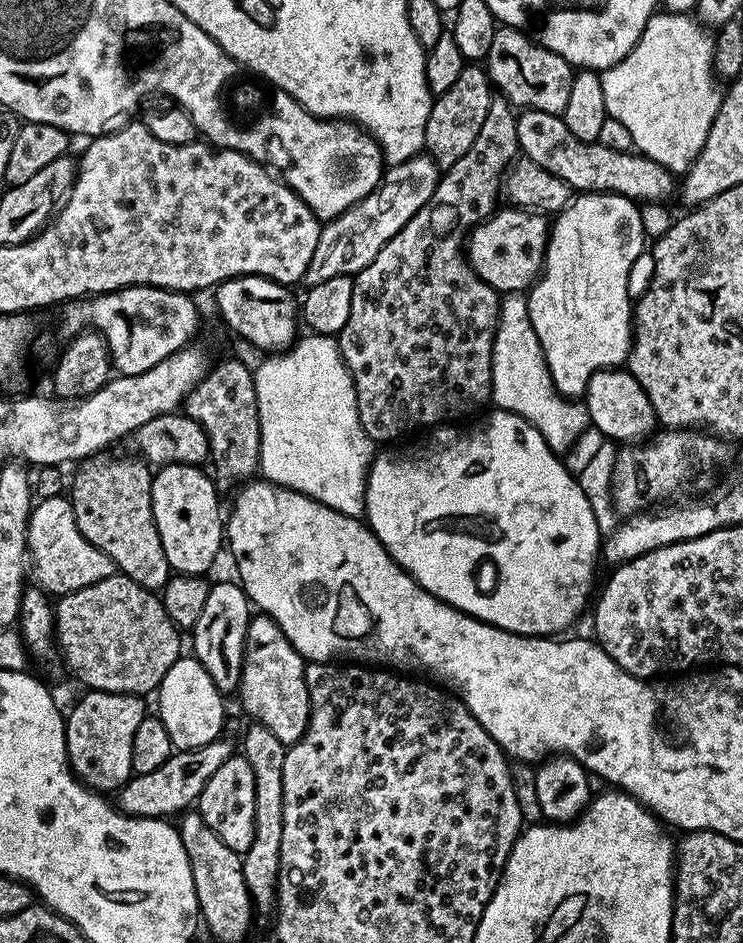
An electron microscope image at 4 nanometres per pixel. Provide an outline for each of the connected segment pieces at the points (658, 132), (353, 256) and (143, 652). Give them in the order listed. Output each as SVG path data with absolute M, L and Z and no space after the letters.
M660 10L649 18L630 54L600 72L602 98L606 98L609 117L628 131L635 151L669 168L673 174L687 172L696 161L702 146L706 146L706 136L724 100L724 92L712 71L713 39L713 33L695 15Z
M427 154L391 165L369 196L321 227L318 246L314 246L314 258L310 258L303 283L311 286L335 276L355 277L357 272L370 266L370 262L378 258L378 250L382 250L382 246L386 246L386 242L390 242L390 238L394 238L394 234L398 234L398 230L402 230L426 202L430 202L430 194L434 194L441 175L442 170Z
M114 574L110 578L102 578L102 582L94 582L94 586L86 586L82 590L74 590L70 594L59 597L54 604L54 640L58 645L58 652L64 655L69 670L85 684L83 687L88 690L127 692L139 697L143 697L144 692L155 693L163 678L165 678L168 668L174 666L176 660L182 656L180 636L182 636L181 629L177 628L176 623L166 614L163 599L153 589L138 586L138 582L134 582L128 576Z

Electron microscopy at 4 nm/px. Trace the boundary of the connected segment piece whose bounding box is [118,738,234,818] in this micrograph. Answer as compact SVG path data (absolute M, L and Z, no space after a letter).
M217 738L209 744L198 746L197 749L173 751L172 757L158 770L150 770L150 774L133 774L120 789L118 789L118 807L128 816L155 816L157 818L172 818L185 810L191 809L197 803L210 778L234 755L234 748L225 738Z

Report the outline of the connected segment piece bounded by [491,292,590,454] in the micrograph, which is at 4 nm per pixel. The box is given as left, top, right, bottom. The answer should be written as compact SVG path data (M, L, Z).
M519 292L507 293L501 299L500 321L492 351L491 403L501 412L512 412L530 422L534 430L542 434L546 446L550 446L557 454L564 454L590 427L588 408L583 402L567 399L557 392L538 335L531 325L527 302L527 295Z

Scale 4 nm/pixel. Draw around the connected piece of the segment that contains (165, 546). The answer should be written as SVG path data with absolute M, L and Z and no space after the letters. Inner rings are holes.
M165 464L152 477L152 509L154 510L154 522L158 526L158 534L162 538L162 550L166 550L166 562L169 569L173 573L181 576L204 576L207 573L207 568L211 566L216 560L216 555L219 554L220 548L222 552L222 545L226 540L226 524L222 519L222 512L220 516L220 500L216 497L218 493L217 485L214 483L213 477L204 473L203 467L194 464Z

